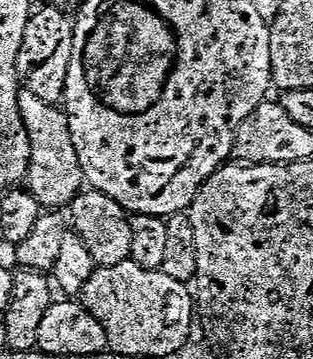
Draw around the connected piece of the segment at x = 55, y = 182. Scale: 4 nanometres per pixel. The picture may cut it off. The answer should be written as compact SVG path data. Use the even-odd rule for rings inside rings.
M26 89L19 93L19 112L31 142L31 168L27 171L26 190L43 209L63 209L84 190L83 170L73 149L73 137L69 133L67 116L58 106L33 97Z

